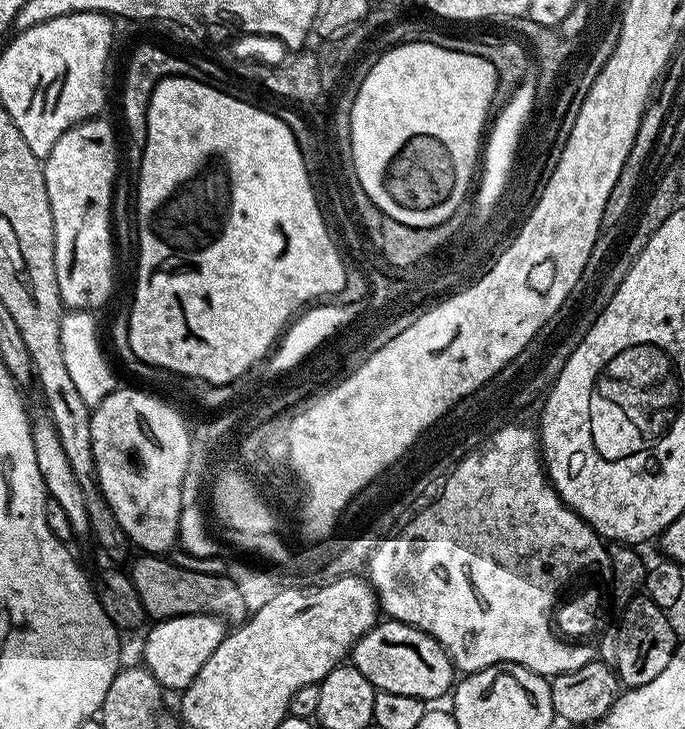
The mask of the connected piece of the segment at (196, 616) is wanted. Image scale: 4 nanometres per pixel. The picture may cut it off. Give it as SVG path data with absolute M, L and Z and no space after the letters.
M195 612L189 616L169 616L155 621L152 629L147 629L143 667L152 672L164 690L183 690L194 682L194 674L202 670L202 665L226 635L226 624L221 617L207 612Z

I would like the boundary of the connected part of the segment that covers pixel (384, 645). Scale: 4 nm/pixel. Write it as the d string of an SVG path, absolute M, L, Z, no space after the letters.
M394 619L379 621L374 627L353 645L350 660L373 688L392 694L403 694L406 697L416 697L425 702L445 696L451 691L456 680L456 671L452 660L445 652L445 648L434 637L424 631L411 627L406 623L399 623Z

